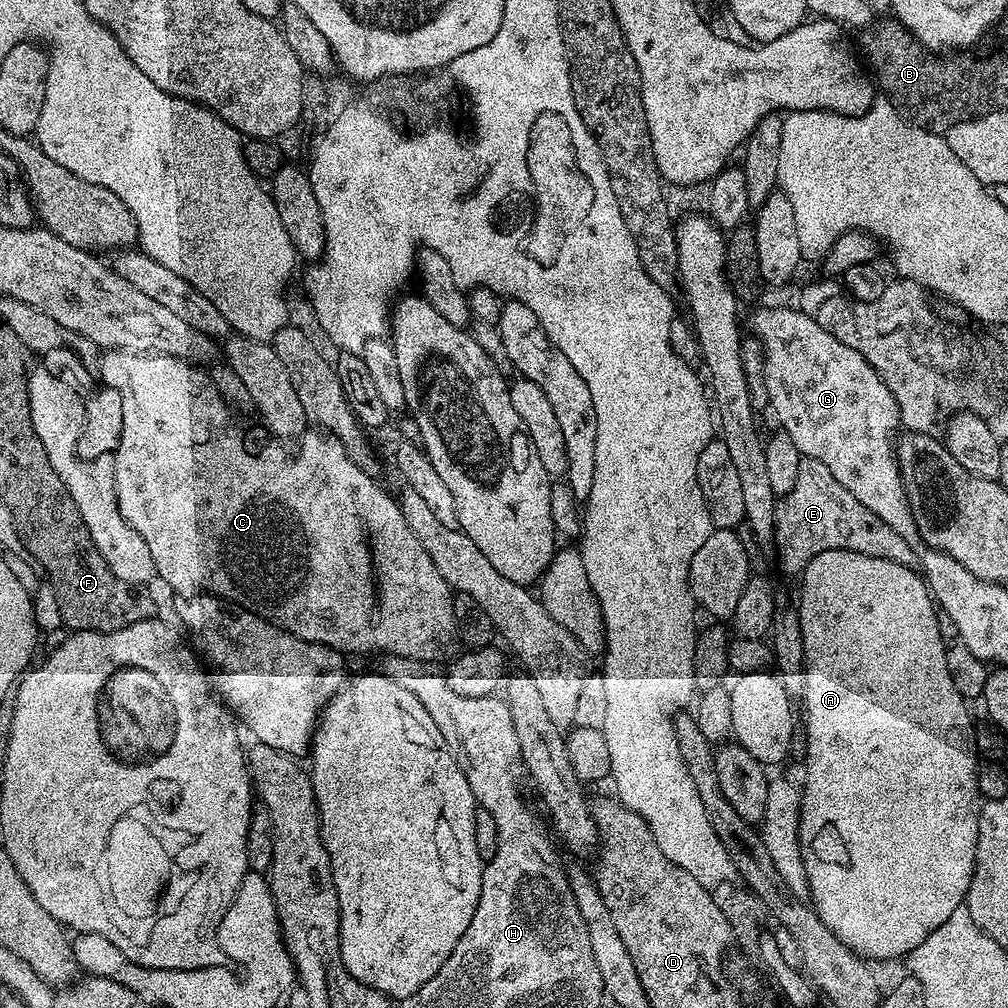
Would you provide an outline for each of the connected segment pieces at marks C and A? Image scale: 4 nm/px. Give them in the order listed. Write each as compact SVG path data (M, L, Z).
M108 350L108 351L105 351L105 352L104 352L104 353L103 353L103 356L104 356L104 361L102 361L102 362L101 362L101 364L100 364L100 376L101 376L101 378L102 378L102 379L104 379L104 381L103 381L103 383L104 383L104 384L105 384L105 385L107 385L107 387L109 387L109 388L113 388L113 389L114 389L114 390L118 390L118 394L120 394L120 395L121 395L121 398L122 398L122 426L121 426L121 440L120 440L120 441L119 441L119 442L118 442L118 444L117 444L117 448L116 448L116 450L115 450L115 451L114 451L114 458L113 458L113 460L114 460L114 490L115 490L115 491L116 491L116 510L117 510L117 512L120 512L120 513L121 513L121 514L122 514L122 518L123 518L123 519L124 519L124 520L125 520L125 522L127 522L127 524L129 524L129 526L130 526L130 527L131 527L131 528L133 528L133 529L134 529L134 530L136 530L136 531L137 531L137 532L138 532L138 534L140 534L140 535L141 535L141 536L142 536L142 542L146 542L146 547L147 547L147 549L149 549L149 550L150 550L150 558L152 558L152 559L153 559L153 560L154 560L154 566L155 566L155 567L156 567L156 575L158 575L158 576L161 576L161 577L162 577L162 578L166 578L166 582L170 582L170 586L171 586L171 587L172 587L172 588L173 588L173 589L174 589L174 590L175 590L175 592L176 592L176 593L178 593L178 594L192 594L192 593L195 593L195 592L196 592L196 591L197 591L197 590L203 590L203 591L204 591L204 592L205 592L205 593L208 593L208 594L211 594L211 595L213 595L213 596L218 596L218 597L220 597L220 599L221 599L221 600L223 600L223 601L225 601L225 602L227 602L227 603L228 603L228 604L229 604L229 605L232 605L232 606L235 606L235 607L236 607L236 608L237 608L237 609L240 609L240 610L247 610L247 611L250 611L250 612L254 612L254 613L256 613L256 615L257 615L257 616L260 616L260 617L261 617L261 618L262 618L262 619L263 619L263 620L266 620L266 621L268 621L268 623L269 623L269 624L277 624L277 625L278 625L278 626L279 626L279 627L280 627L280 628L284 628L284 629L286 629L286 630L287 630L287 632L289 632L289 633L290 633L290 634L294 634L294 635L295 635L295 636L296 636L296 638L297 638L297 640L309 640L309 641L310 641L310 642L314 642L314 643L315 643L315 644L325 644L325 645L326 645L326 647L328 647L328 648L334 648L334 649L336 649L336 651L337 651L337 652L339 652L339 653L341 653L341 654L347 654L347 652L364 652L364 651L366 651L366 650L367 650L367 648L369 648L369 650L370 650L370 651L372 651L372 652L380 652L380 653L379 653L379 654L387 654L387 655L389 655L389 656L405 656L405 657L406 657L406 658L414 658L414 659L415 659L415 660L422 660L422 661L425 661L425 662L437 662L437 661L436 661L436 660L440 660L440 659L442 659L442 658L443 658L443 656L444 656L444 655L446 655L446 654L447 654L447 652L448 652L448 651L450 651L450 650L451 650L451 648L452 648L452 640L453 640L453 644L454 644L454 637L455 637L455 636L456 636L456 623L455 623L455 622L454 622L454 614L453 614L453 613L452 613L452 598L453 598L453 595L454 595L454 592L453 592L453 589L451 589L451 588L449 588L449 586L448 586L448 584L447 584L447 583L446 583L446 582L445 582L445 581L444 581L444 579L443 579L443 578L442 578L442 574L438 574L438 570L437 570L437 569L436 569L436 567L435 567L435 566L434 566L434 562L430 562L430 554L426 554L426 550L422 550L422 545L420 545L420 543L418 543L418 538L414 538L414 534L410 534L410 526L406 526L406 518L405 518L405 517L404 517L404 515L403 515L403 514L402 514L402 510L401 510L401 509L400 509L400 505L399 505L399 503L398 503L398 500L397 500L397 497L396 497L396 496L395 496L395 495L393 495L393 493L392 493L392 496L391 496L391 494L390 494L390 493L388 493L388 492L387 492L387 490L386 490L386 489L384 489L384 488L379 488L379 486L378 486L378 485L376 485L376 484L375 484L375 482L374 482L374 481L372 481L372 479L373 479L373 477L372 477L372 476L371 476L371 475L369 475L369 473L366 473L366 472L364 472L364 471L363 471L363 469L361 469L361 468L360 468L360 467L359 467L359 466L358 466L358 465L356 465L356 464L355 464L355 463L354 463L354 462L352 462L352 461L351 461L351 459L350 459L350 457L348 457L348 456L347 456L347 452L346 452L346 450L345 450L345 449L344 449L344 448L343 448L343 444L342 444L342 442L341 442L341 441L340 441L340 440L339 440L339 438L338 438L338 437L336 437L336 436L333 436L333 435L331 435L331 434L329 434L329 433L328 433L328 432L326 432L326 431L323 431L323 430L308 430L308 431L305 431L305 432L304 432L304 434L303 434L303 435L301 435L301 436L300 436L300 437L299 437L299 440L298 440L298 442L300 442L300 445L298 445L298 446L297 446L297 448L296 448L296 453L294 453L294 454L293 454L293 456L291 456L291 454L290 454L290 453L288 453L288 452L287 452L287 450L286 450L286 449L284 449L284 448L283 448L283 446L285 446L285 445L284 445L284 444L283 444L283 443L280 443L280 442L271 442L271 443L272 443L272 444L268 444L268 445L266 445L266 446L265 446L265 448L264 448L264 449L262 449L262 450L261 450L261 452L260 452L260 453L258 453L258 454L257 454L257 456L255 456L255 454L254 454L254 453L252 453L252 452L251 452L251 450L250 450L250 449L248 449L248 448L247 448L247 446L246 446L246 445L244 445L244 440L243 440L243 438L242 438L242 437L240 437L240 432L239 432L239 430L238 430L238 429L236 429L236 424L235 424L235 422L234 422L234 421L232 421L232 413L234 413L234 412L233 412L233 409L232 409L232 408L231 408L231 407L230 407L230 405L229 405L229 404L228 404L228 403L227 403L227 401L225 401L225 400L224 400L224 399L223 399L223 397L221 397L221 396L220 396L220 393L219 393L219 392L218 392L218 390L216 390L216 389L215 389L215 387L214 387L214 386L213 386L213 384L212 384L212 383L211 383L211 381L210 381L210 380L209 380L209 373L208 373L208 372L207 372L207 371L204 371L204 370L201 370L201 369L200 369L200 368L199 368L199 367L197 367L197 365L194 365L194 364L190 364L190 363L188 363L188 361L187 361L187 360L179 360L179 359L178 359L178 358L174 358L174 357L173 357L173 356L157 356L157 355L155 355L155 354L141 354L141 353L139 353L139 352L117 352L117 351L115 351L115 350Z
M826 550L804 567L802 579L804 585L800 588L798 611L804 643L802 703L808 753L804 756L804 784L800 798L800 849L802 862L806 866L810 903L822 922L826 922L836 937L857 956L872 962L896 960L899 956L901 959L907 957L934 930L938 930L938 926L942 926L942 922L946 922L946 918L950 918L954 910L958 910L968 898L978 842L978 753L974 723L968 717L969 705L964 696L958 694L954 678L950 678L950 670L946 666L948 648L940 633L941 617L919 571L886 558L874 558L850 550Z

